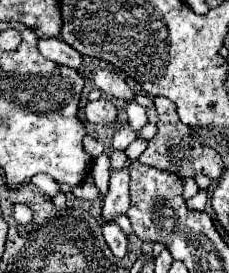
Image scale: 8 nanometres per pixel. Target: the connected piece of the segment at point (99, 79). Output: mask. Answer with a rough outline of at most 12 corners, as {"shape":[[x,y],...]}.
{"shape":[[95,69],[89,79],[115,99],[133,101],[135,91],[111,69]]}

